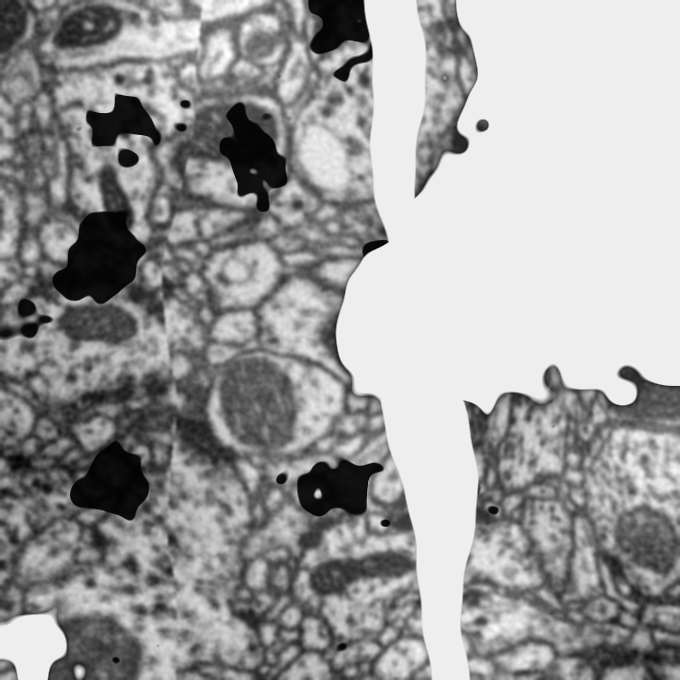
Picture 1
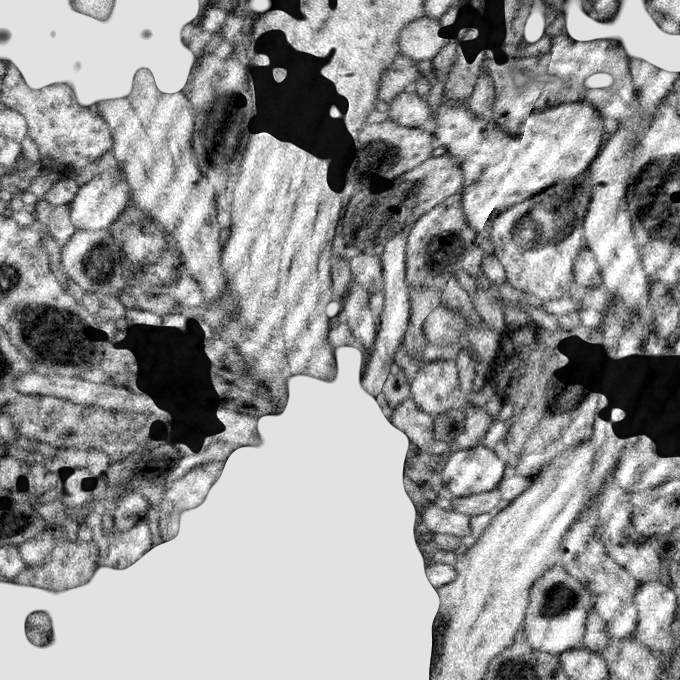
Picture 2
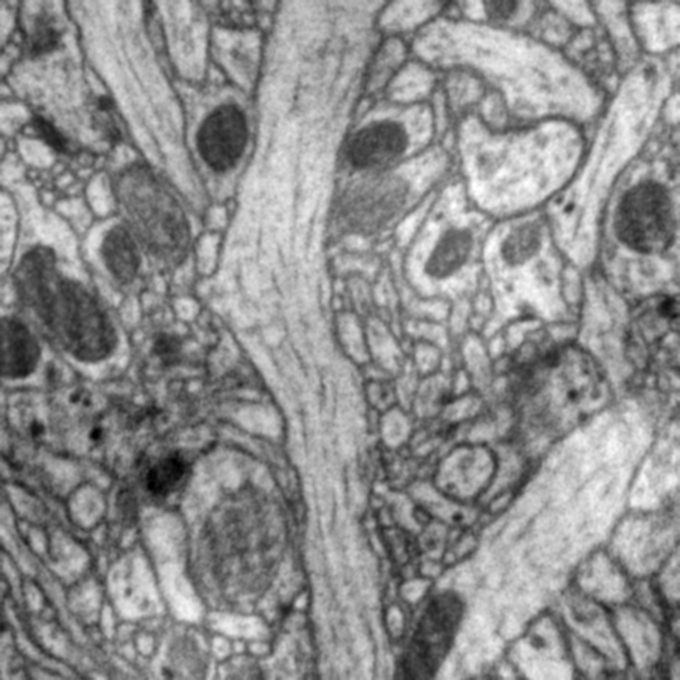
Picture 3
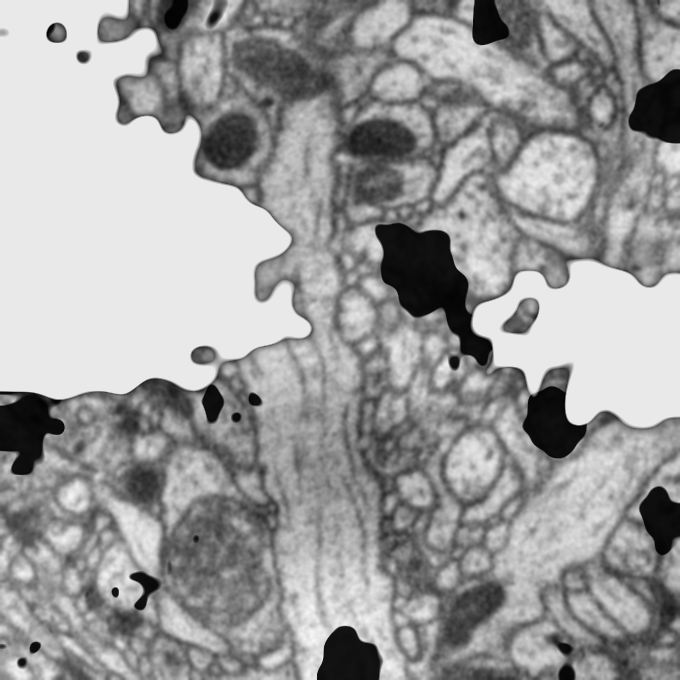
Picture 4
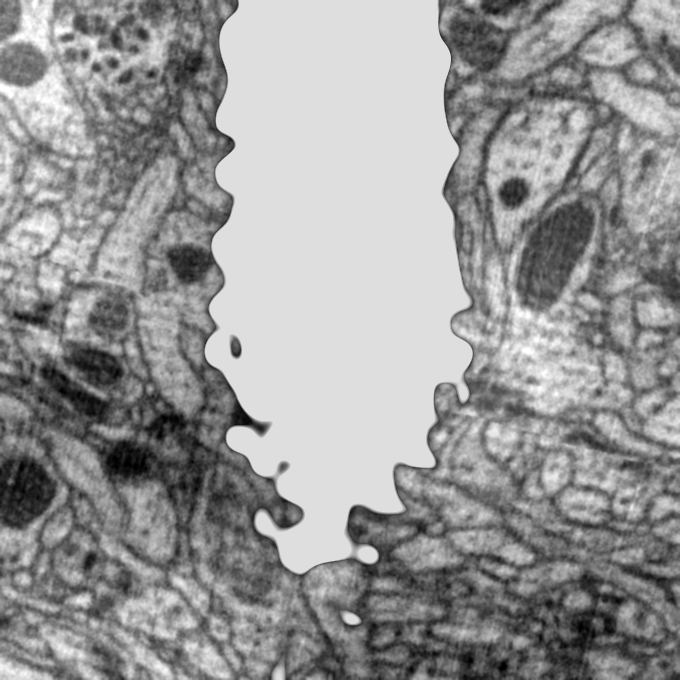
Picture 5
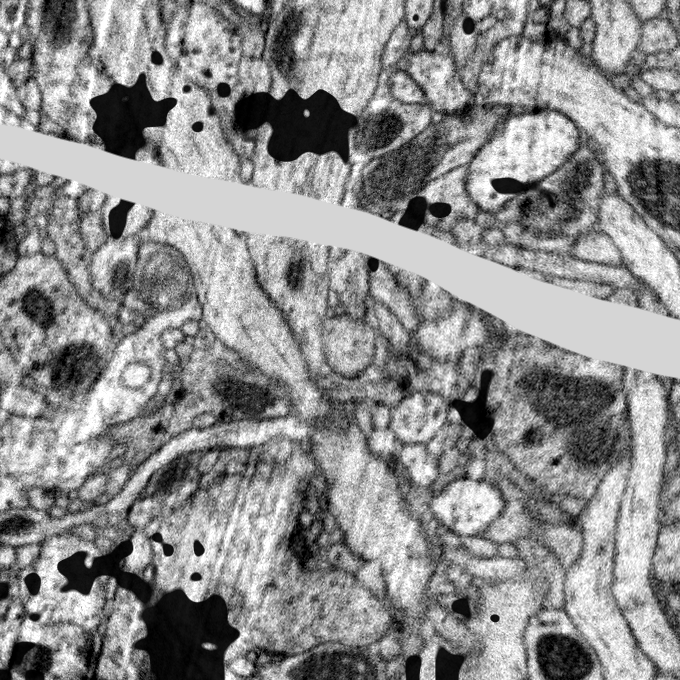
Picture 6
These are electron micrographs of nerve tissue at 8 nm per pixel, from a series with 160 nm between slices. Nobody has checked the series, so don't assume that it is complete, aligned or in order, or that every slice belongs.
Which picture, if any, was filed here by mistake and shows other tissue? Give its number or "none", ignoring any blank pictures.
1

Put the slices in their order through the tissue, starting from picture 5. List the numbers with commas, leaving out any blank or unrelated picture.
5, 4, 3, 2, 6

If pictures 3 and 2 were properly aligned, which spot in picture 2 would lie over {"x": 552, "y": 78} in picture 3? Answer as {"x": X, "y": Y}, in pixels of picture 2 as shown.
{"x": 562, "y": 61}

